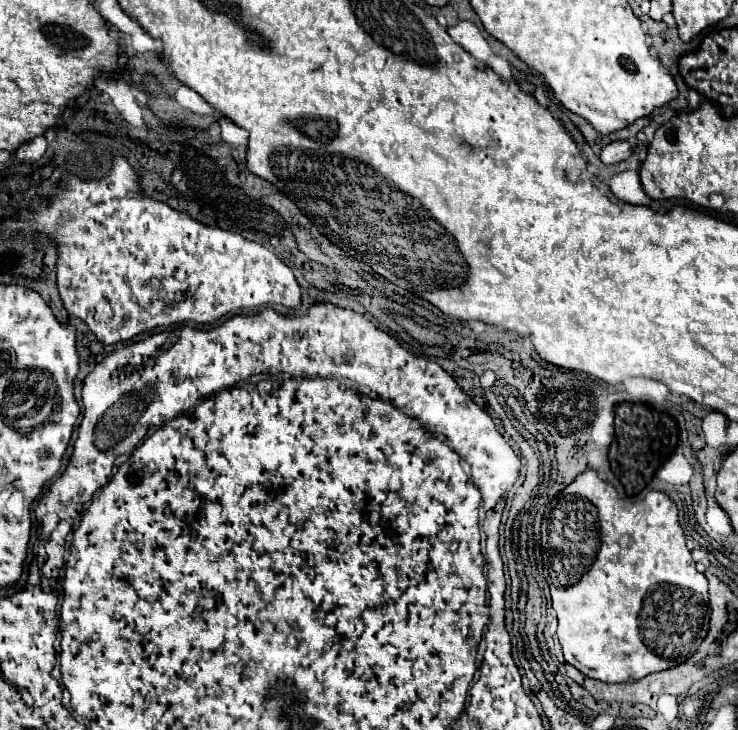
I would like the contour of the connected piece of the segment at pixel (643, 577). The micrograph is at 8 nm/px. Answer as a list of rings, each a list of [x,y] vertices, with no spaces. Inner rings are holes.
[[[595,469],[583,471],[573,483],[569,483],[563,491],[559,491],[551,503],[545,507],[543,513],[543,523],[541,523],[541,557],[543,557],[543,575],[549,583],[551,589],[551,599],[553,599],[553,609],[559,619],[559,629],[557,637],[563,647],[565,659],[577,667],[581,673],[587,677],[605,681],[605,683],[623,683],[629,677],[631,679],[641,679],[649,673],[669,669],[671,665],[677,665],[679,661],[685,661],[695,653],[703,637],[707,635],[707,625],[709,625],[709,595],[707,595],[707,579],[703,573],[695,569],[695,561],[685,545],[685,535],[677,519],[677,507],[671,501],[671,497],[663,491],[649,491],[641,501],[635,498],[621,498],[617,495],[615,487],[601,479],[601,475]]]

